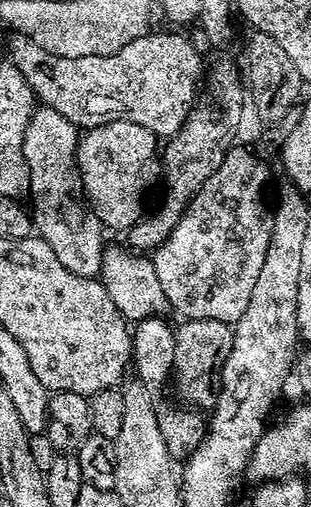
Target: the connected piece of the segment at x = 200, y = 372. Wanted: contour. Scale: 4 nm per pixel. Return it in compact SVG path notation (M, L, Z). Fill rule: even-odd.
M185 319L182 327L176 328L177 344L171 374L171 387L177 390L182 404L197 409L212 409L219 398L219 364L227 361L231 351L233 330L230 324L210 319Z

